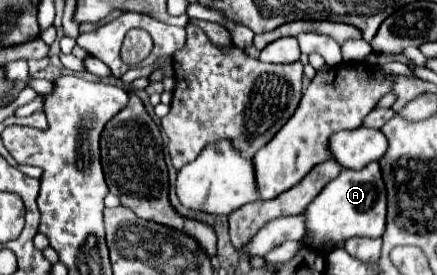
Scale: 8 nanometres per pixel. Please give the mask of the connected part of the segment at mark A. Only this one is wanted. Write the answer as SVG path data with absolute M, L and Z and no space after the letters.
M372 161L362 169L344 169L330 181L306 209L306 231L314 245L342 245L350 237L382 237L386 229L386 185L380 163Z

